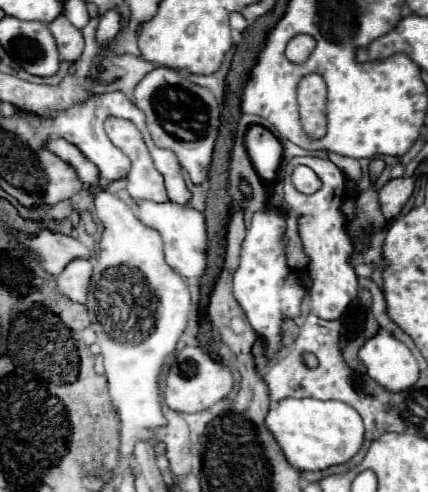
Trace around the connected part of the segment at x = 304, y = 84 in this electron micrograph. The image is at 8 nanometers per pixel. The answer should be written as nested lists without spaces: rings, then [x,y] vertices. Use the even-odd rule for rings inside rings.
[[[308,74],[298,84],[298,104],[306,132],[324,132],[326,82],[320,74]]]

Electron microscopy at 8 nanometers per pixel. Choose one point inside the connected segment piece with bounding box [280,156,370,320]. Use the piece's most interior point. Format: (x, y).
(322, 225)

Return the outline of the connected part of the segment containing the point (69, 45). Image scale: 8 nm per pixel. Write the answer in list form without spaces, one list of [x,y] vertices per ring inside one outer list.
[[[60,14],[56,20],[52,20],[48,24],[48,28],[58,44],[60,58],[68,60],[68,62],[76,62],[84,50],[82,32],[74,24],[70,24],[70,20],[64,14]]]

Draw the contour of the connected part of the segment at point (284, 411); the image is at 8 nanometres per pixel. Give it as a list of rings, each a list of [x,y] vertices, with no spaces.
[[[286,398],[278,404],[272,404],[266,416],[266,428],[274,434],[288,464],[306,472],[346,464],[360,452],[364,444],[364,422],[360,414],[356,414],[352,406],[336,400],[324,402],[316,398]]]

